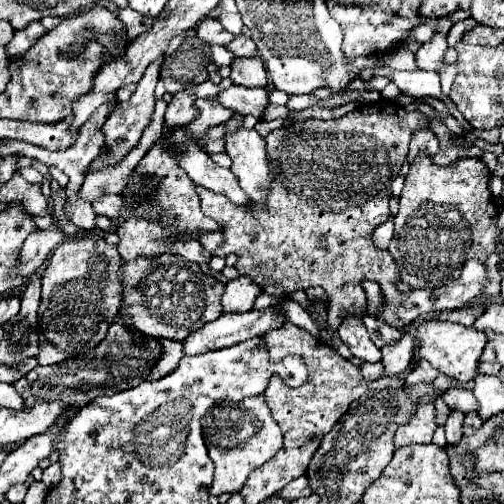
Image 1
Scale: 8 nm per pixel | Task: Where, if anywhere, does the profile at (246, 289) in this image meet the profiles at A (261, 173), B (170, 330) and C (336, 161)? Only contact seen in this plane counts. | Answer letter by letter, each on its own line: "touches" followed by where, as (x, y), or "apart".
A: apart
B: touches (220, 299)
C: touches (252, 280)

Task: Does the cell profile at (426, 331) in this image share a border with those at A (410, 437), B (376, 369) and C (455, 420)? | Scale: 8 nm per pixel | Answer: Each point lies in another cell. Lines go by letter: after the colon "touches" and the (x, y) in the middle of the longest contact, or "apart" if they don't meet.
A: apart
B: apart
C: apart

